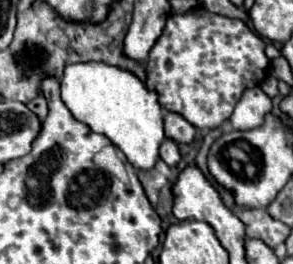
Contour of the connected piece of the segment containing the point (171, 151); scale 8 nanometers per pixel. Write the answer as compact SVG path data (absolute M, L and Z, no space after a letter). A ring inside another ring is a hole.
M165 140L163 146L161 146L161 150L159 150L159 156L161 156L161 160L163 160L169 168L177 166L179 160L181 160L181 156L179 156L179 148L177 148L177 142L173 142L173 140Z

